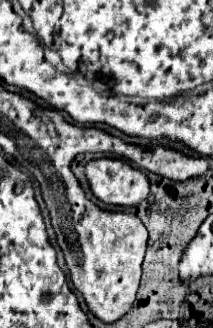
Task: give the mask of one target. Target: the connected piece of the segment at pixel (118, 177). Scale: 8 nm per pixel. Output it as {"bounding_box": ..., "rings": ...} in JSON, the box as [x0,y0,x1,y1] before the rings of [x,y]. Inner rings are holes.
{"bounding_box":[86,158,150,206],"rings":[[[116,158],[90,160],[86,166],[86,178],[94,196],[112,206],[140,204],[150,192],[146,174]]]}

